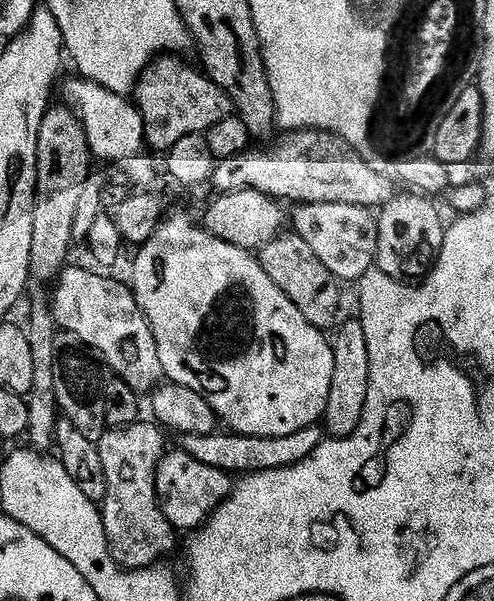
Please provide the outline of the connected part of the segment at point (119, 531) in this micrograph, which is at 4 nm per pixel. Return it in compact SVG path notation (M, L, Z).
M138 420L119 429L108 428L97 443L107 485L107 495L101 503L103 527L111 554L124 570L146 570L162 563L163 557L175 550L177 531L159 507L155 491L155 473L165 453L162 433L154 421Z

